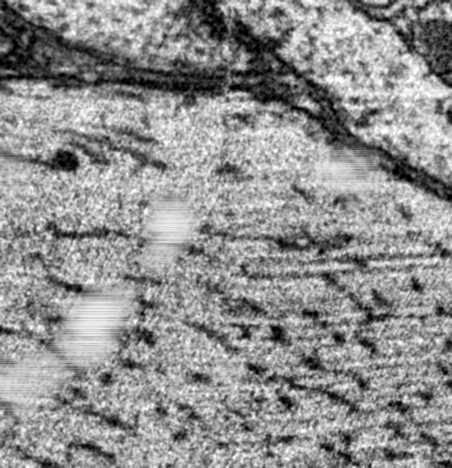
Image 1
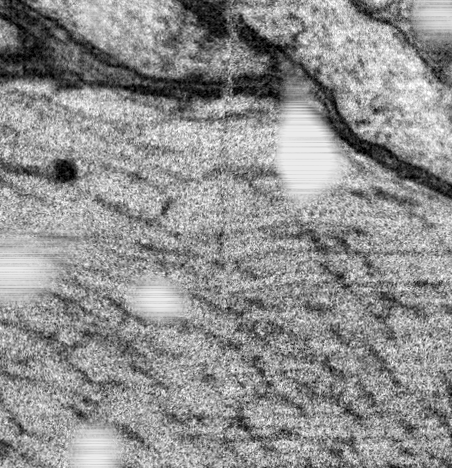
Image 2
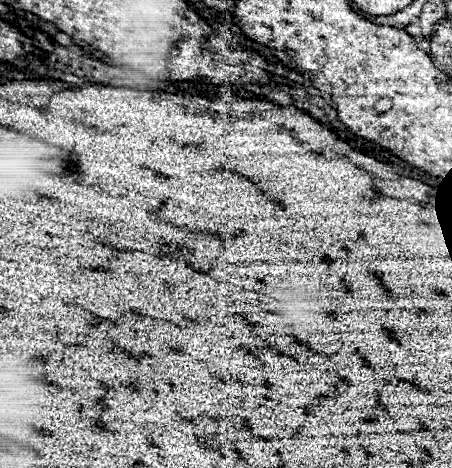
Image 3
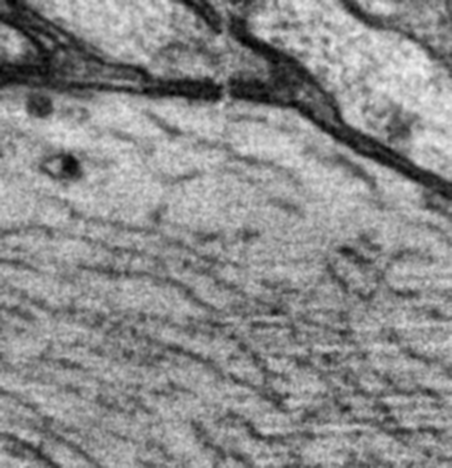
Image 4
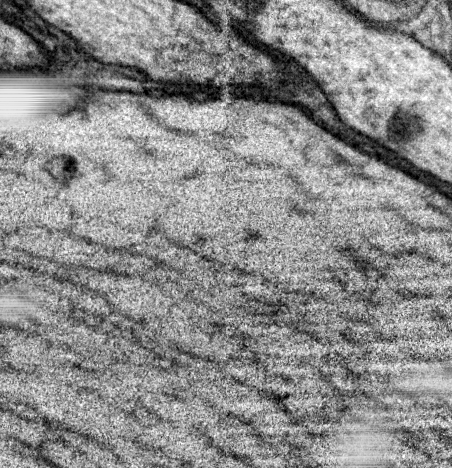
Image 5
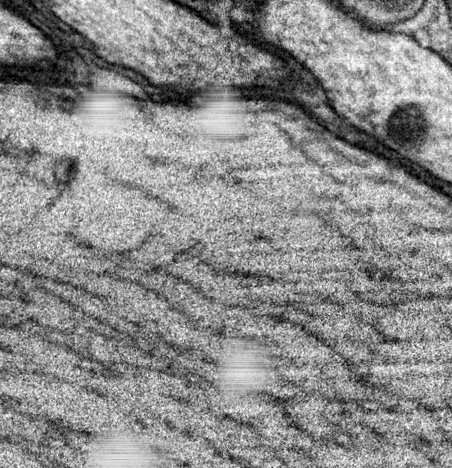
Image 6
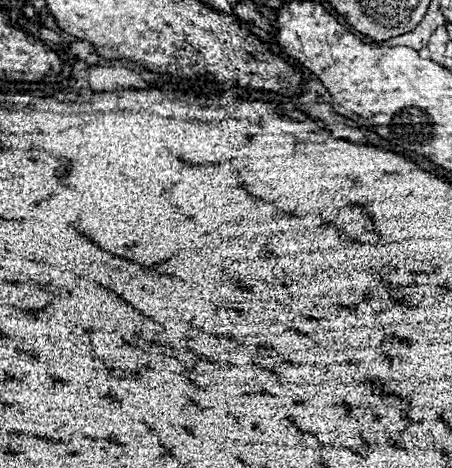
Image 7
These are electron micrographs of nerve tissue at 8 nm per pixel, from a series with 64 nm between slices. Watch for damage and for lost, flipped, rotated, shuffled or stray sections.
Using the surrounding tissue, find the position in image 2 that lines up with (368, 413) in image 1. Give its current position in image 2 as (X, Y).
(364, 419)

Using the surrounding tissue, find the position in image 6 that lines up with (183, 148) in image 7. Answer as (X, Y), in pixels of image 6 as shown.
(180, 153)

